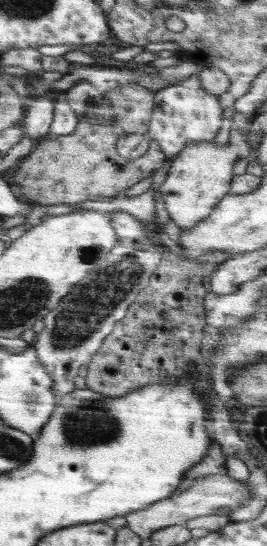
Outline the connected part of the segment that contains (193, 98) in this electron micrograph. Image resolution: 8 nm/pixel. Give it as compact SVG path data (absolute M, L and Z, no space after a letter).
M199 73L189 76L179 84L157 90L149 130L145 136L151 142L157 142L163 154L169 158L174 158L191 144L214 140L223 122L224 111L217 98L218 95L207 92L201 87Z

